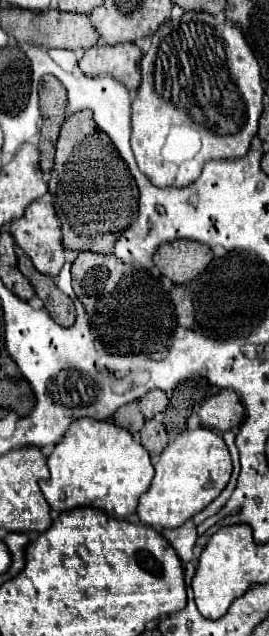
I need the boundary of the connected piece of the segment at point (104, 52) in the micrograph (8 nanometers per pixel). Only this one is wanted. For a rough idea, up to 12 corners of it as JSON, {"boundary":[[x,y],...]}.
{"boundary":[[135,43],[95,45],[79,59],[85,75],[111,75],[129,91],[141,81]]}

